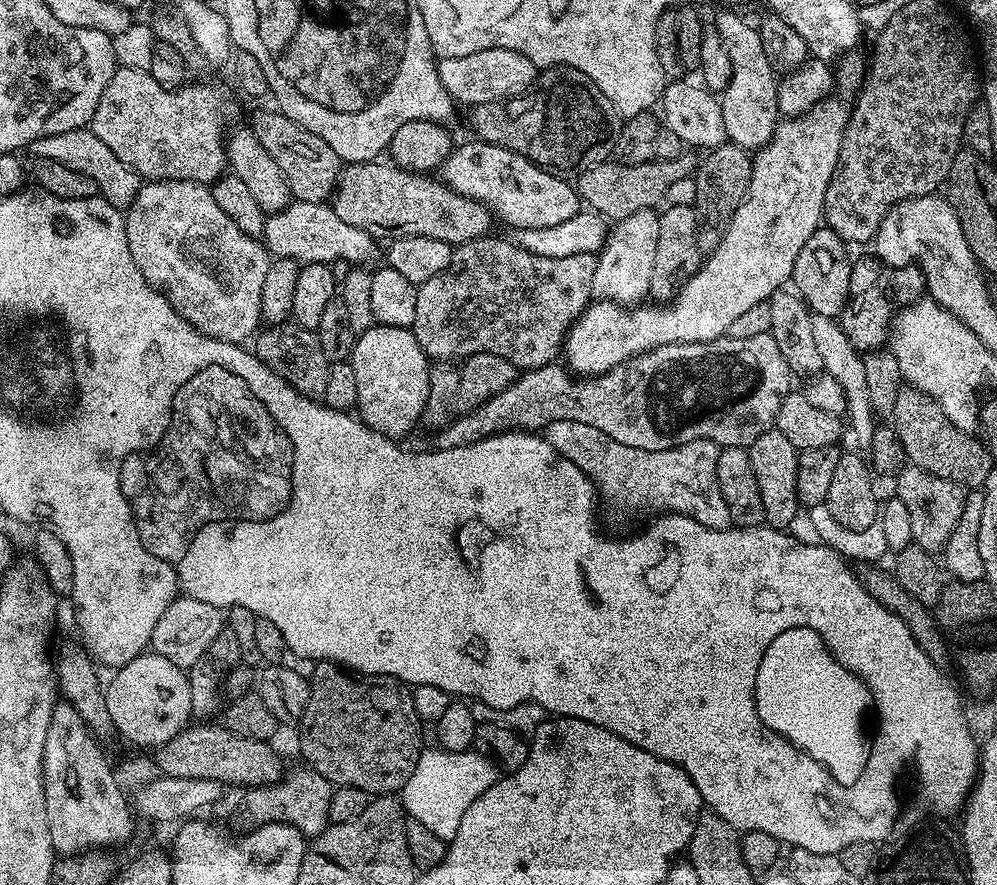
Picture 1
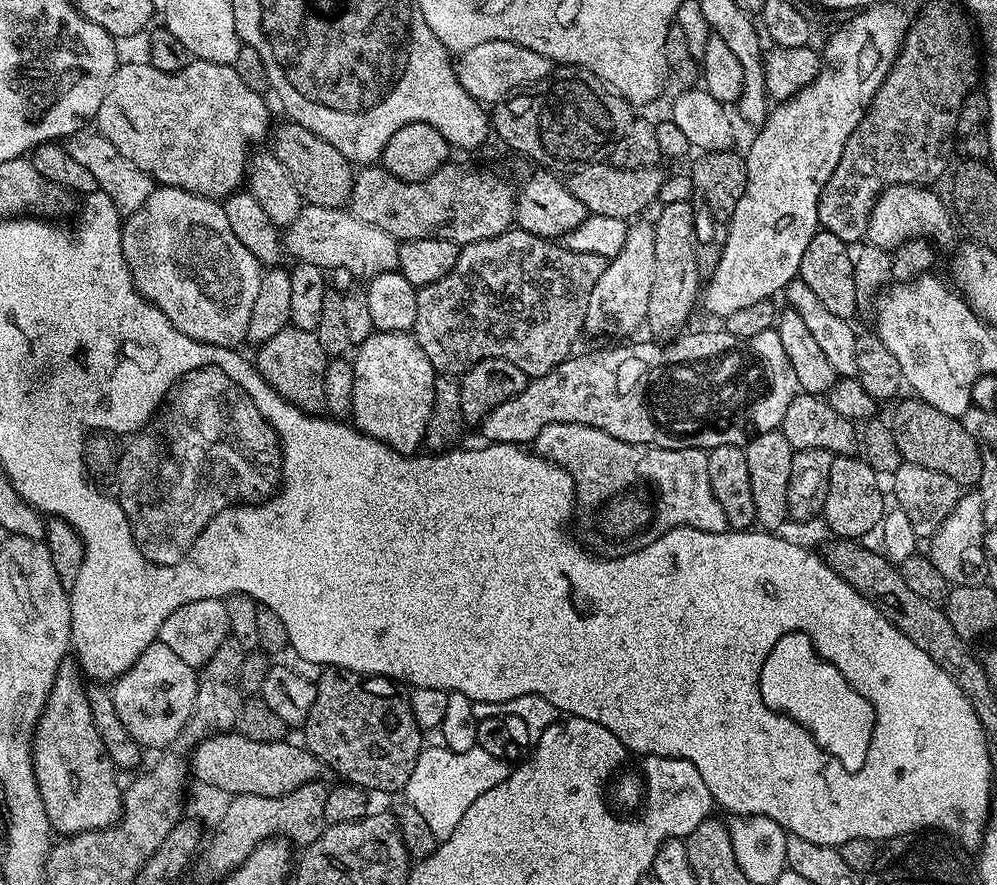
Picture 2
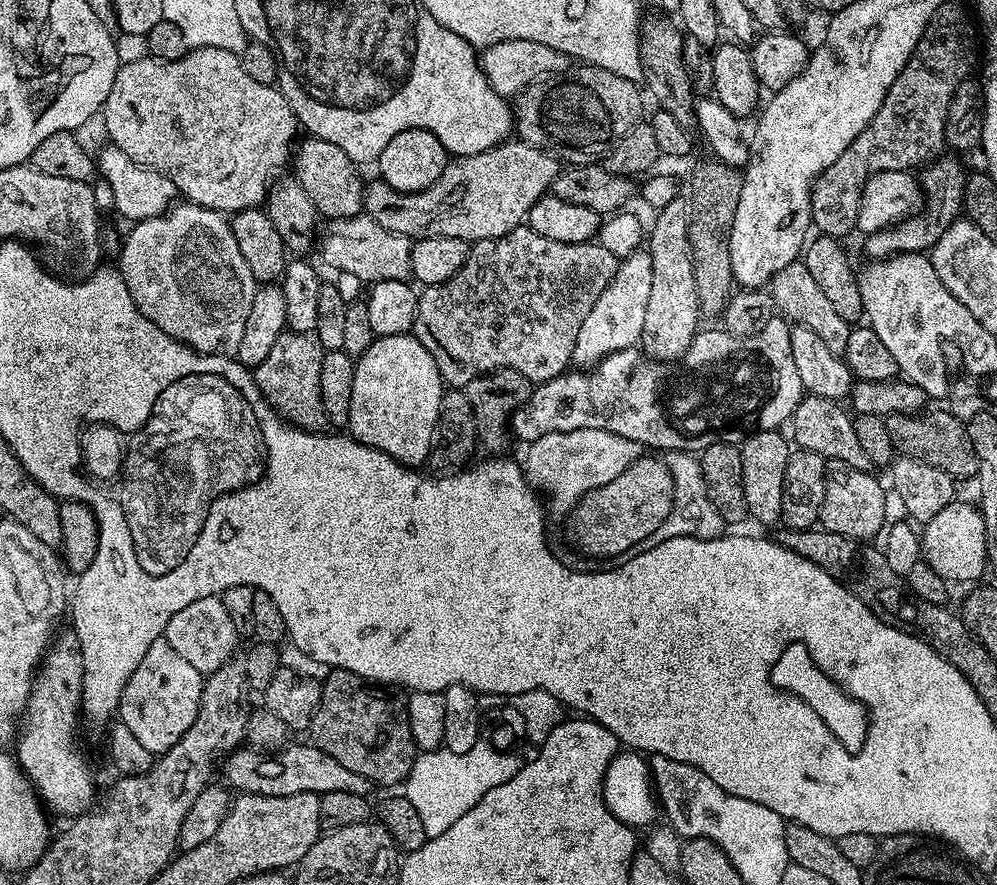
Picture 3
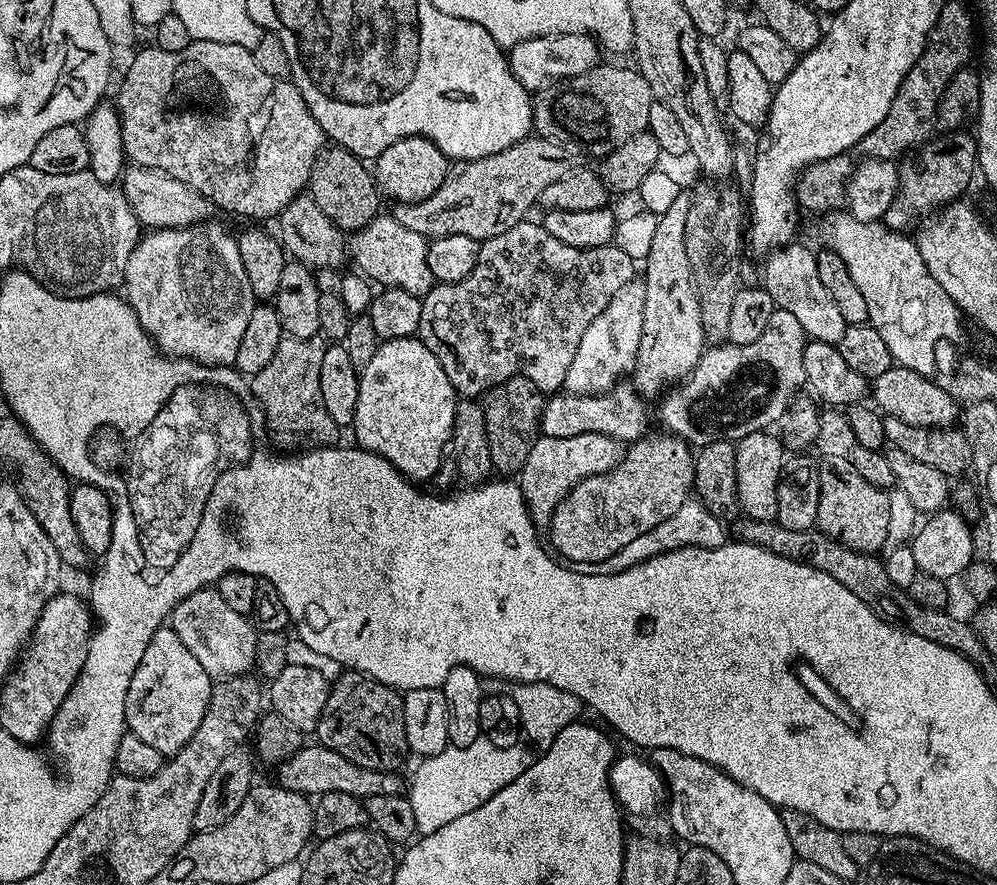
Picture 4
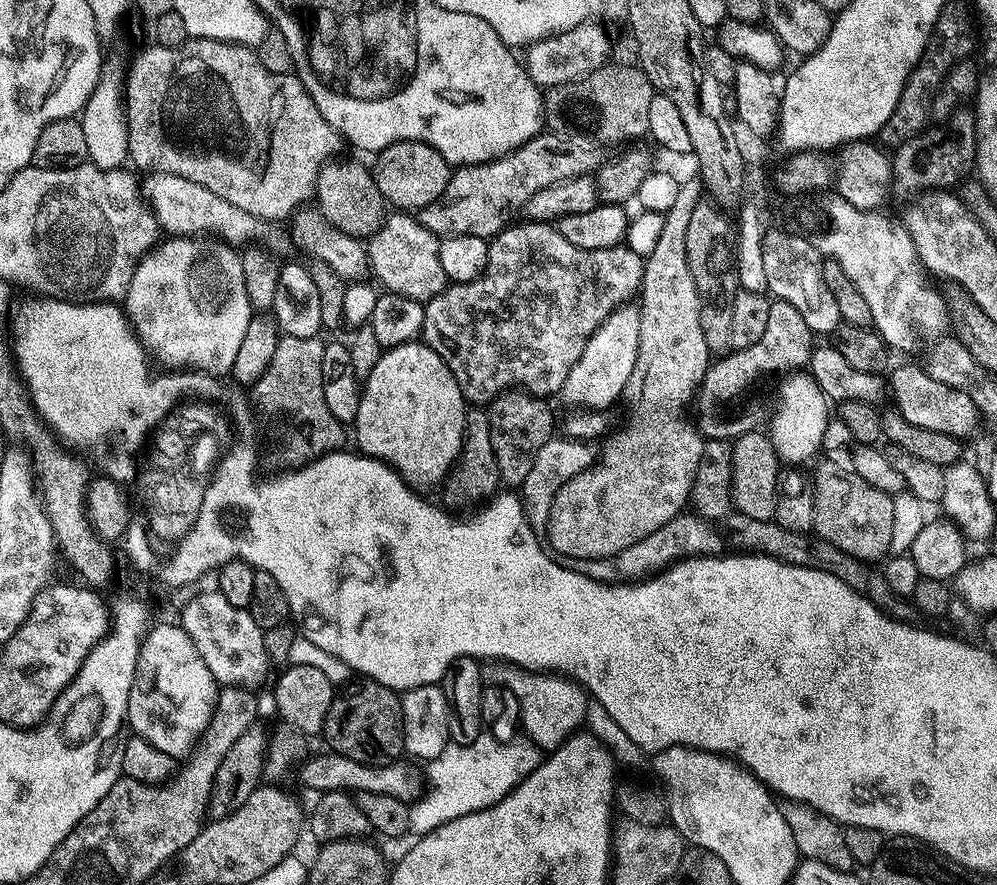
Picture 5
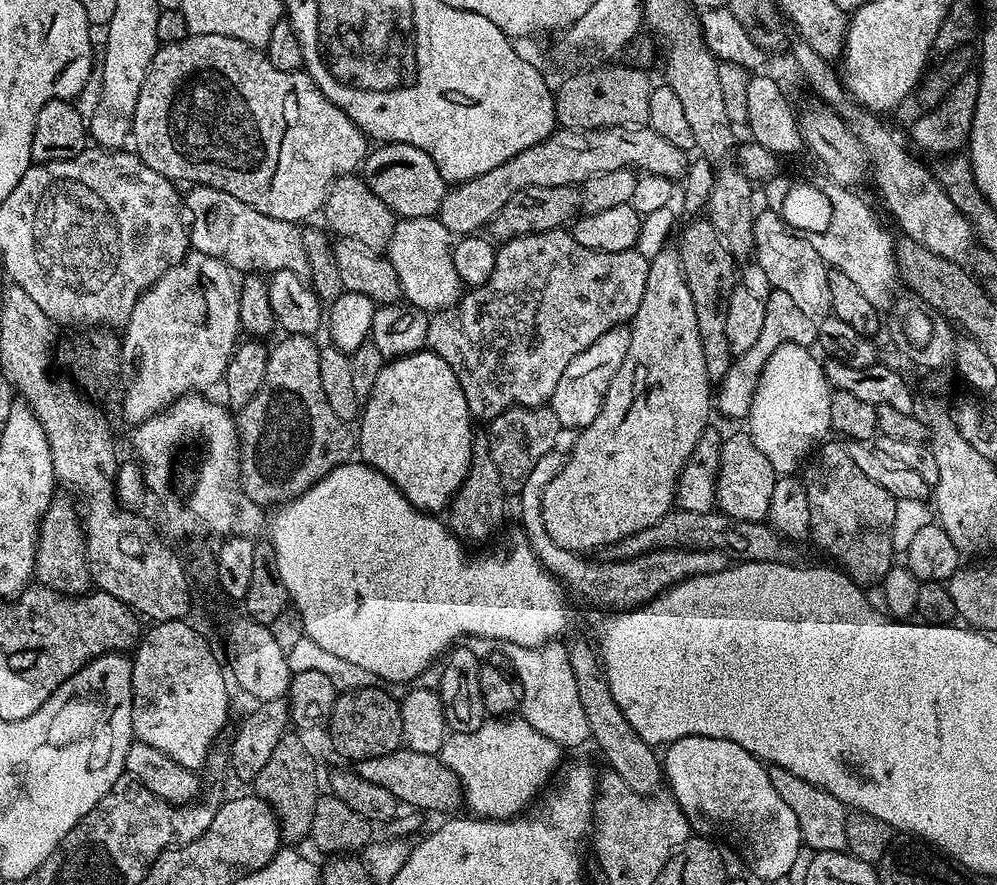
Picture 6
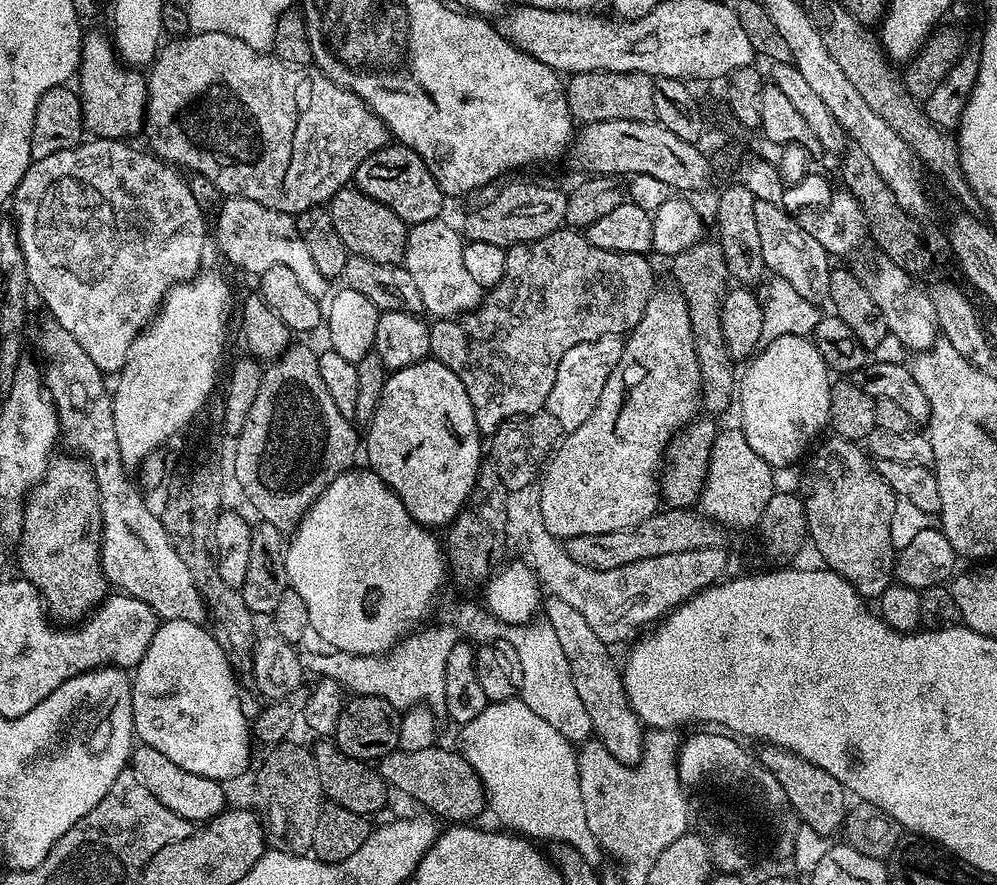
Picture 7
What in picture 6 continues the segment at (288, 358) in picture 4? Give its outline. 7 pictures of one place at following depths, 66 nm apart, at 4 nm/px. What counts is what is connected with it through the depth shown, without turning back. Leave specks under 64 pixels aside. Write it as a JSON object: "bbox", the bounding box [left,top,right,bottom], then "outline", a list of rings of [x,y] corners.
{"bbox":[238,336,358,506],"outline":[[[289,336],[268,350],[266,378],[258,394],[238,412],[239,487],[253,505],[279,506],[310,490],[326,474],[349,463],[358,440],[349,421],[334,414],[318,374],[320,348],[311,336]]]}

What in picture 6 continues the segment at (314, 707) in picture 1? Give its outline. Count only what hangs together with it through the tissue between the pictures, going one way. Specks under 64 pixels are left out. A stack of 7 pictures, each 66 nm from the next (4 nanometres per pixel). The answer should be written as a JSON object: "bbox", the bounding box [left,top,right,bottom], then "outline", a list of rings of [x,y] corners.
{"bbox":[326,686,402,762],"outline":[[[369,686],[354,688],[350,692],[340,692],[334,702],[334,710],[326,725],[326,733],[332,739],[332,748],[340,756],[359,762],[366,758],[382,758],[382,754],[396,752],[402,747],[402,710],[400,700],[392,697],[384,688]]]}

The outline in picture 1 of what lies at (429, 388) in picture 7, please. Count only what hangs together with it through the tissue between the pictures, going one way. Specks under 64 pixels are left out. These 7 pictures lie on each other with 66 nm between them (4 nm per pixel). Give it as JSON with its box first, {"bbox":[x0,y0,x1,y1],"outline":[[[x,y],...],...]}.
{"bbox":[350,324,430,438],"outline":[[[373,324],[370,330],[357,335],[356,345],[352,347],[350,363],[358,385],[355,411],[366,426],[370,426],[383,436],[401,438],[400,436],[406,435],[416,423],[421,423],[426,406],[426,394],[428,393],[430,360],[424,355],[422,346],[418,346],[411,328]]]}

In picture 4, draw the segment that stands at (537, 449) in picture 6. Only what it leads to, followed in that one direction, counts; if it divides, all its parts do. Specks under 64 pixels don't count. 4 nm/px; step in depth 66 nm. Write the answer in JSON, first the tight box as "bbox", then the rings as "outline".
{"bbox":[482,376,546,478],"outline":[[[515,376],[494,386],[482,397],[486,418],[486,446],[490,446],[490,462],[501,477],[512,478],[526,466],[526,454],[538,439],[538,417],[546,403],[540,389],[525,376]]]}

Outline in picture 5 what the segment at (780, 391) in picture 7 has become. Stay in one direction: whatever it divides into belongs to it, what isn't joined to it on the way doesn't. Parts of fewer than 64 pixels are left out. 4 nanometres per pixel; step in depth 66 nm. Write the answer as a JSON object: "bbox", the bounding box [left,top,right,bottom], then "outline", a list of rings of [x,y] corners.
{"bbox":[768,372,830,466],"outline":[[[806,372],[790,377],[782,386],[772,416],[768,437],[776,456],[788,466],[801,465],[823,447],[825,430],[830,419],[830,402],[813,377]]]}

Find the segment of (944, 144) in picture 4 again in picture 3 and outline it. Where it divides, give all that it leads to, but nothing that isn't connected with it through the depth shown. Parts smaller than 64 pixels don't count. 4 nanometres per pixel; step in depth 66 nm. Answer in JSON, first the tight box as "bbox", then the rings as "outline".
{"bbox":[867,154,968,258],"outline":[[[944,154],[932,161],[931,164],[923,165],[919,173],[920,189],[924,192],[924,207],[922,214],[909,216],[907,220],[901,220],[882,232],[871,233],[867,237],[868,248],[876,258],[887,258],[902,252],[927,253],[942,238],[942,234],[961,215],[964,207],[964,187],[968,176],[964,168],[952,154]]]}

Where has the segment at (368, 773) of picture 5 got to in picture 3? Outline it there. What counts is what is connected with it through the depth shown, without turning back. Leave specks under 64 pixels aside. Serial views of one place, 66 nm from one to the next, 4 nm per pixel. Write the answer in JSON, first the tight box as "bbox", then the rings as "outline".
{"bbox":[222,742,370,796],"outline":[[[311,742],[305,744],[289,743],[278,752],[271,754],[267,752],[257,752],[251,746],[241,746],[233,752],[227,753],[222,760],[222,768],[224,764],[223,783],[229,789],[235,790],[240,794],[251,794],[253,796],[289,796],[290,794],[302,794],[303,792],[314,792],[323,794],[330,790],[346,790],[349,794],[358,794],[359,796],[368,796],[370,790],[370,781],[362,778],[362,774],[354,774],[354,770],[346,770],[346,766],[342,766],[342,762],[330,758],[330,754],[326,754],[321,748],[316,747]]]}

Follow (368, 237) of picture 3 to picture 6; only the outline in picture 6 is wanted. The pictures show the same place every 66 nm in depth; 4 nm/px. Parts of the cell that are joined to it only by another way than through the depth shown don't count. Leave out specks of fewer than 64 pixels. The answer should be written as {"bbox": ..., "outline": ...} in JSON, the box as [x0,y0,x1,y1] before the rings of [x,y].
{"bbox":[386,216,462,314],"outline":[[[436,216],[397,219],[396,229],[386,249],[386,259],[398,274],[400,291],[407,303],[431,314],[441,308],[448,308],[460,299],[462,285],[458,270],[454,270],[453,243],[453,233],[448,232]]]}

